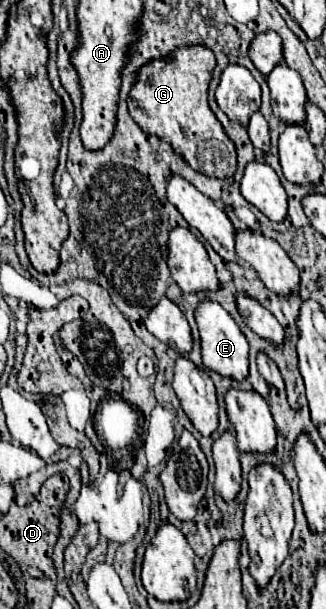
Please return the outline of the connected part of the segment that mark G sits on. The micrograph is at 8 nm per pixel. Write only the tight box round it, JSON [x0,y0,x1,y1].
[127,46,237,178]

